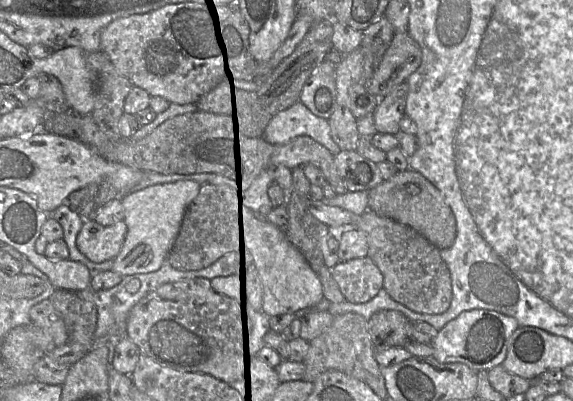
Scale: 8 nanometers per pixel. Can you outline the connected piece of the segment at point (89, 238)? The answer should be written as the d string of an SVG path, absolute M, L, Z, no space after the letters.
M84 220L76 238L78 250L91 262L102 263L113 260L121 251L127 227L120 221L102 226L93 220Z

